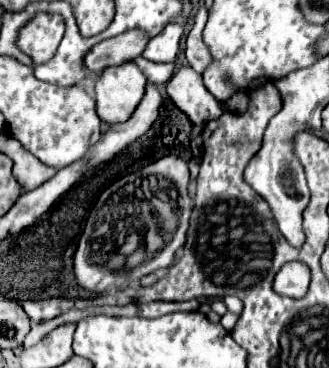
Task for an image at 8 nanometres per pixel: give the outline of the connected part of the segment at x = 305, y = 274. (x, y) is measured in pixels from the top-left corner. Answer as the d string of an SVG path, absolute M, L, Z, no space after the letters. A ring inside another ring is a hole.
M300 261L286 263L274 279L274 291L292 299L302 299L310 285L310 269Z

